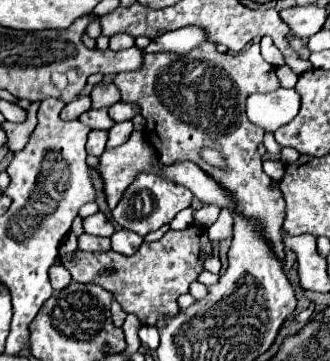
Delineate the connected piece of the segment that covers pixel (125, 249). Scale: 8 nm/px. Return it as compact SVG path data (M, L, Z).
M118 230L112 234L112 250L120 252L124 256L132 256L142 244L142 238L130 230Z

